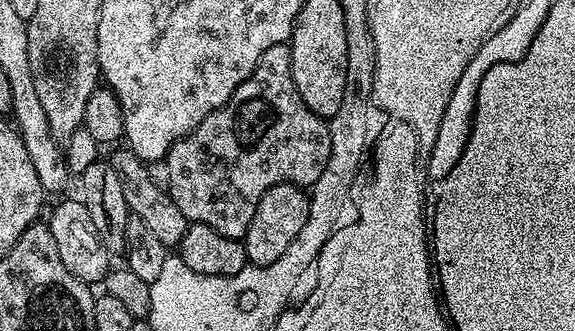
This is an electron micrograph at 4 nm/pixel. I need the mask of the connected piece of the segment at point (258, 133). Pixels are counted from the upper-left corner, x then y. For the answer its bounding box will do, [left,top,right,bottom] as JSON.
[165,43,329,240]

